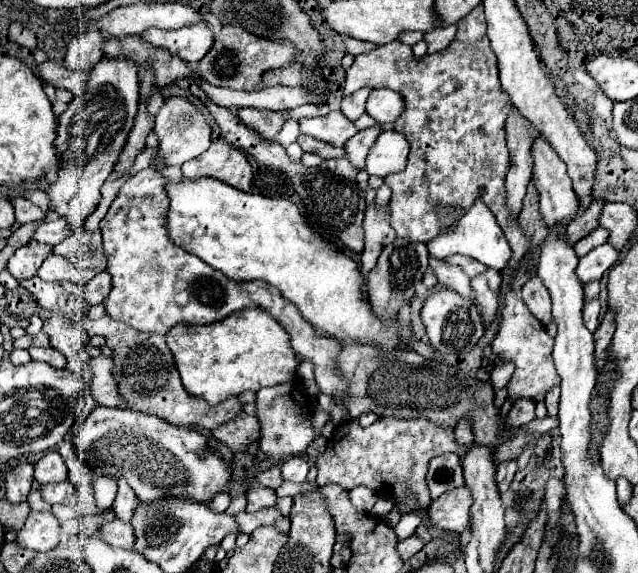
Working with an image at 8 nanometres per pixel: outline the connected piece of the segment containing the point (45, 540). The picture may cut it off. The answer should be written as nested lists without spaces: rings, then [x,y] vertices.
[[[30,512],[16,544],[34,552],[48,552],[60,542],[60,522],[52,512]]]

